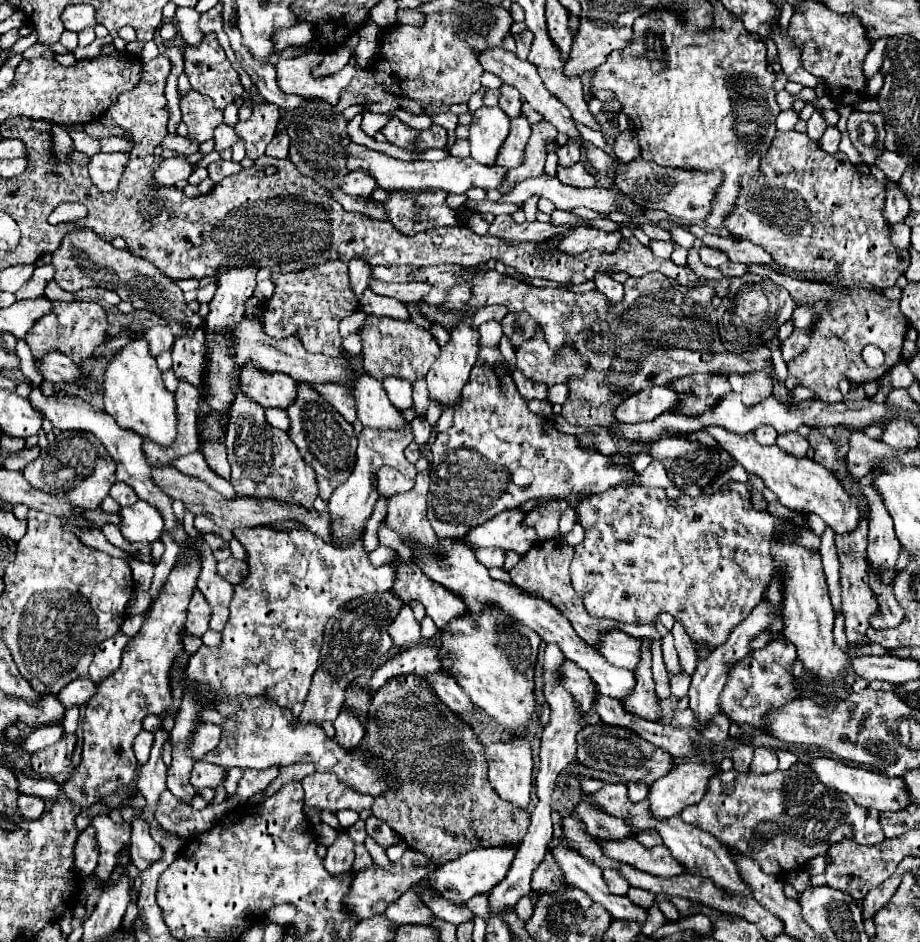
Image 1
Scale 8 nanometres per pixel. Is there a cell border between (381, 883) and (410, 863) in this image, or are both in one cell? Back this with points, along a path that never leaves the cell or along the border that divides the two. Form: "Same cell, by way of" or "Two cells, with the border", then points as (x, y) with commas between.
Same cell, by way of (384, 884)

